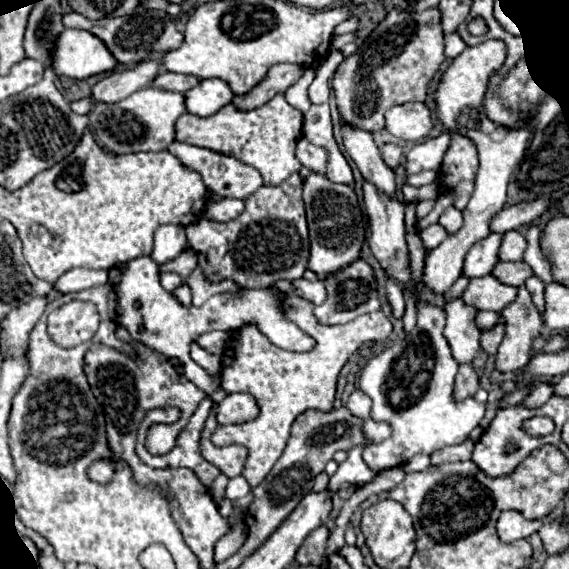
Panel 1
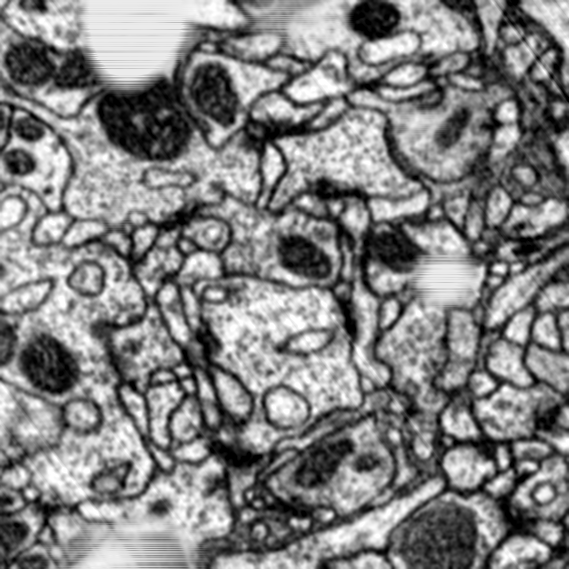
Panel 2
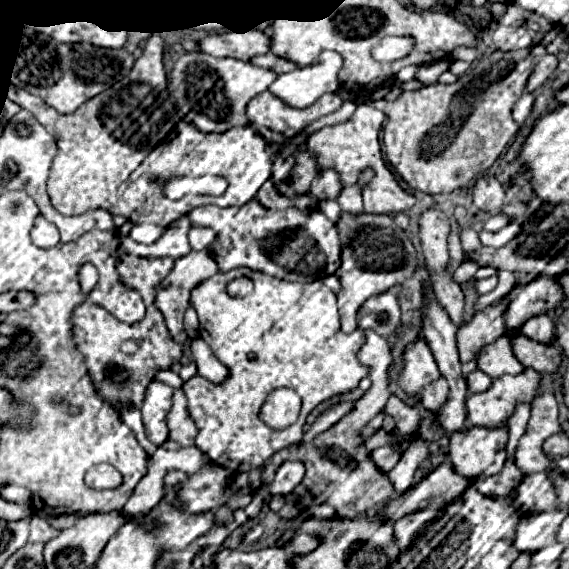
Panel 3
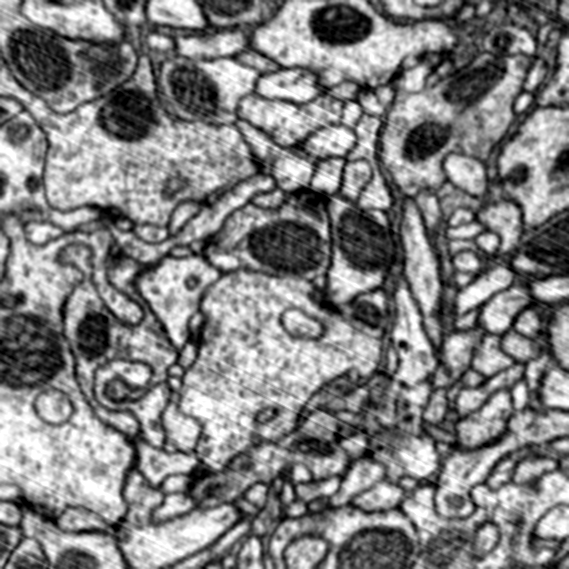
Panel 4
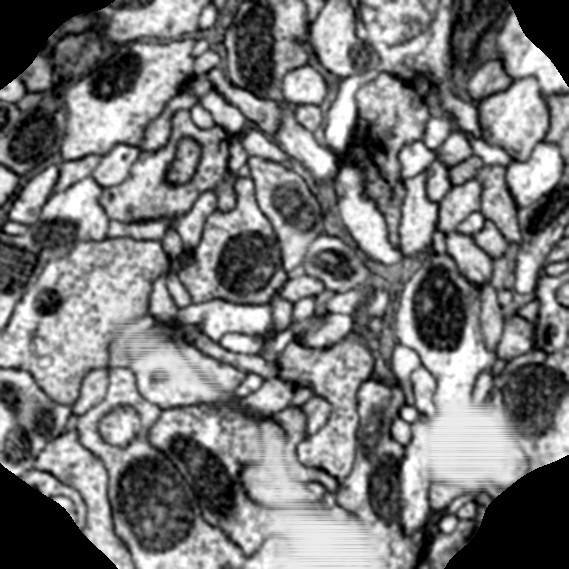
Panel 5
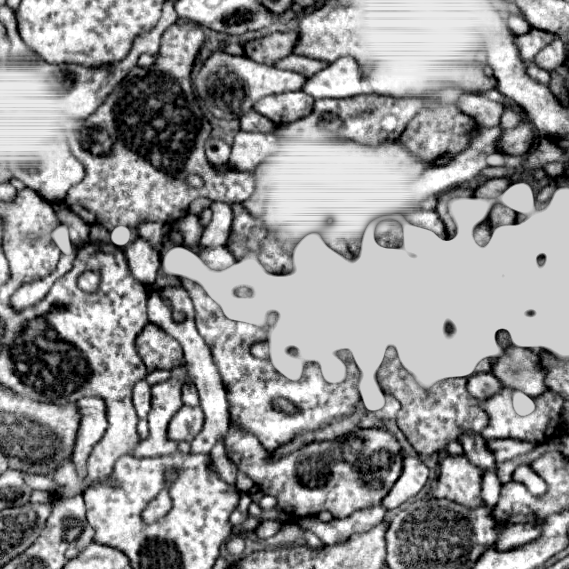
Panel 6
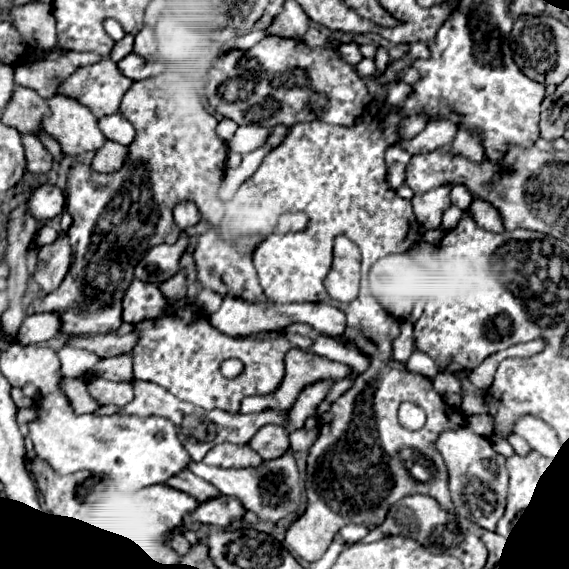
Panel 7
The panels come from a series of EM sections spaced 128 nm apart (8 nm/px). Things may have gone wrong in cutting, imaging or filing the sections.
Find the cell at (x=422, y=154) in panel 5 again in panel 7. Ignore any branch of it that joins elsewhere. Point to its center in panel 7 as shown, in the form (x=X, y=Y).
(x=39, y=327)

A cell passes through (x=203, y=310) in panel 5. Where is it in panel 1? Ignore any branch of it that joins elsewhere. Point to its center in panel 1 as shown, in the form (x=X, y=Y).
(x=203, y=290)

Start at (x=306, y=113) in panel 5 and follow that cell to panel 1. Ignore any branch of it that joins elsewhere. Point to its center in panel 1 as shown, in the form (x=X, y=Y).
(x=392, y=154)

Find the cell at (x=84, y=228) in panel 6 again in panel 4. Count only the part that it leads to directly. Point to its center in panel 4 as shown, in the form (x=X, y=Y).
(x=41, y=232)

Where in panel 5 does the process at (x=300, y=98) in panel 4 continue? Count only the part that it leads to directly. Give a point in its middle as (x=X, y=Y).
(x=115, y=167)

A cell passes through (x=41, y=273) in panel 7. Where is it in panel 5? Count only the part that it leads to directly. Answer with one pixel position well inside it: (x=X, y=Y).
(x=306, y=86)

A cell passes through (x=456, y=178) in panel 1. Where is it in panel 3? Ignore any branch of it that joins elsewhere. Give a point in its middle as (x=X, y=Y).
(x=518, y=210)

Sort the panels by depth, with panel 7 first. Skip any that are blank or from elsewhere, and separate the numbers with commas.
7, 6, 2, 3, 4, 1, 5

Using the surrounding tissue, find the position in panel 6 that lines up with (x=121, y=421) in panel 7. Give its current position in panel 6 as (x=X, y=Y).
(x=404, y=108)

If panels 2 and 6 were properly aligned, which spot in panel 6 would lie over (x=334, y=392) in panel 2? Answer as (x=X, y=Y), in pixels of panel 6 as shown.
(x=334, y=392)

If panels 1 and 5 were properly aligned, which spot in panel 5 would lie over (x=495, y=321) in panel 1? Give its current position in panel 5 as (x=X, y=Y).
(x=487, y=216)

